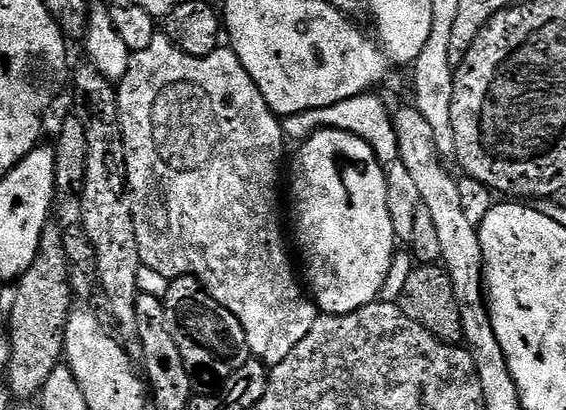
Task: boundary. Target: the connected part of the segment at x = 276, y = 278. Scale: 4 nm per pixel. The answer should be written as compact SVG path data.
M164 33L157 34L147 45L147 49L139 49L129 56L127 73L116 84L117 104L119 105L119 125L125 138L125 181L129 192L129 204L133 210L135 225L135 241L139 245L139 257L146 268L149 267L165 281L180 279L183 275L192 275L204 285L205 292L223 309L227 309L243 325L243 333L247 337L249 354L260 359L266 365L283 361L307 333L311 333L311 325L319 318L316 302L307 294L306 288L297 284L297 275L293 272L293 263L289 260L289 247L285 244L285 235L281 232L281 162L285 159L287 140L281 128L281 119L273 114L267 105L263 93L251 81L247 69L239 61L239 57L228 46L218 46L216 51L203 57L189 55L179 49L176 43Z

